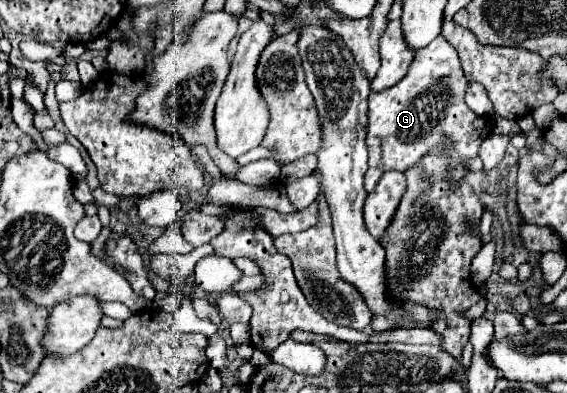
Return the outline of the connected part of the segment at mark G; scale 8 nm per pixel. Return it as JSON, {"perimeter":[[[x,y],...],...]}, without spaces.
{"perimeter":[[[439,35],[427,47],[415,53],[407,75],[397,85],[369,95],[365,125],[369,169],[363,179],[363,187],[367,193],[373,191],[379,175],[389,169],[409,169],[413,163],[417,163],[417,159],[421,159],[425,151],[429,151],[429,147],[437,147],[437,143],[447,137],[453,141],[453,151],[449,151],[449,157],[453,159],[449,179],[467,177],[469,171],[465,171],[463,161],[477,155],[483,139],[489,135],[489,127],[465,105],[465,87],[467,79],[463,75],[457,51],[445,41],[443,35]]]}

